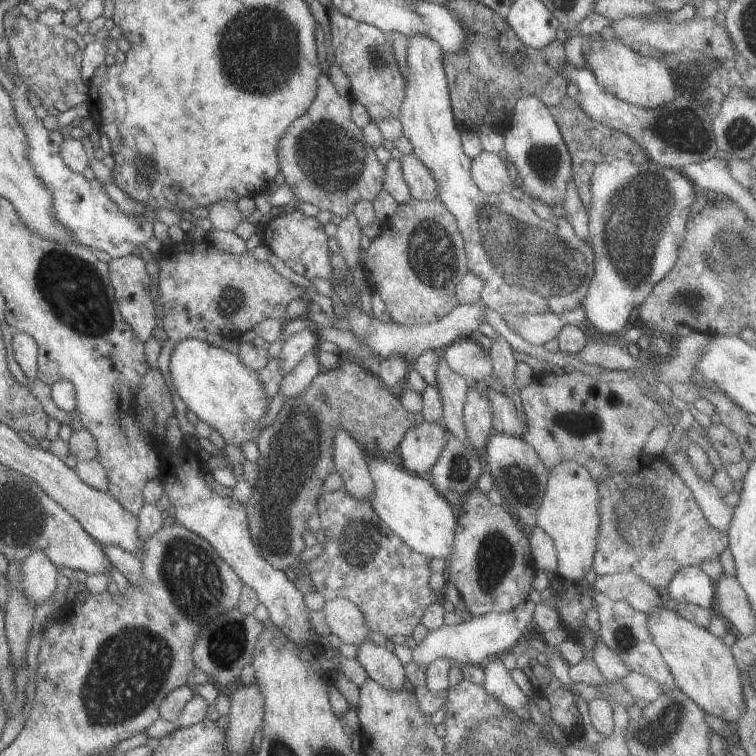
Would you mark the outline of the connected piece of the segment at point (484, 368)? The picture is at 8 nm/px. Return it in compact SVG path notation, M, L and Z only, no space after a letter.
M469 336L465 340L453 342L441 352L445 364L459 376L469 382L483 382L493 376L493 364L489 352L483 350L479 342L473 342Z

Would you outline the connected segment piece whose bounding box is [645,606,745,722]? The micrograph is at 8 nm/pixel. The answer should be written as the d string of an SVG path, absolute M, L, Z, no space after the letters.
M655 606L645 612L645 630L651 644L657 648L665 668L669 670L675 688L683 696L687 696L707 716L713 714L725 722L737 722L741 718L745 708L741 674L729 646L725 646L705 628L681 618L665 606Z

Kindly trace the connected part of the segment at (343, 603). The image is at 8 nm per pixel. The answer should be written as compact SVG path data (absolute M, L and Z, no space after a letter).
M345 598L325 600L325 604L321 606L321 614L331 634L335 634L341 644L359 646L361 640L369 634L369 630L363 626L359 610Z

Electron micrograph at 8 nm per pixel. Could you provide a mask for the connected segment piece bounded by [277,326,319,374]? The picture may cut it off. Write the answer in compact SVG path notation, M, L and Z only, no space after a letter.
M307 326L301 332L289 336L283 342L279 358L277 358L277 366L279 366L281 374L287 374L289 370L293 370L307 352L315 352L317 344L319 344L319 338L315 338L313 326Z

